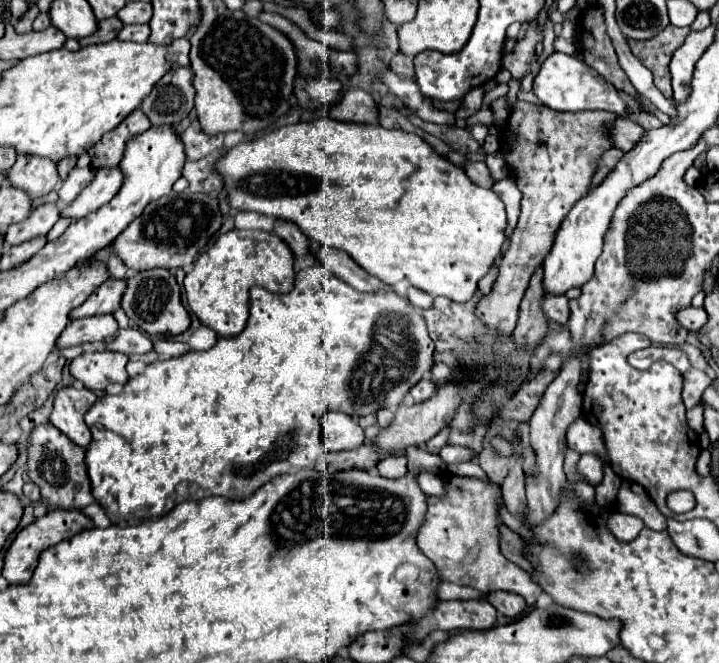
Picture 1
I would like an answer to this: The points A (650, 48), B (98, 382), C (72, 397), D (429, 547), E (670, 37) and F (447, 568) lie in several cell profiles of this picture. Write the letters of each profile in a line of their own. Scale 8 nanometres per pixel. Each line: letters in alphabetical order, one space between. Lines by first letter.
A E
B
C
D F

